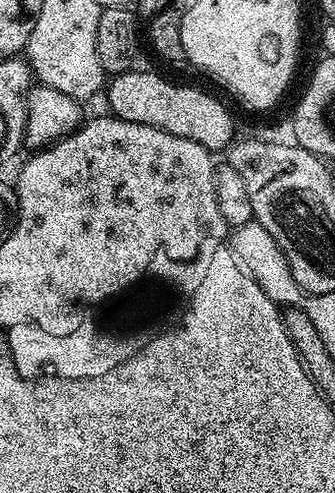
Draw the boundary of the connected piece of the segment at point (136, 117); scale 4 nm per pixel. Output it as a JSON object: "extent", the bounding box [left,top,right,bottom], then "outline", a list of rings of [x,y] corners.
{"extent":[107,72,232,151],"outline":[[[136,72],[117,73],[107,82],[111,116],[121,117],[130,123],[146,123],[146,127],[158,127],[158,131],[202,143],[202,147],[210,151],[224,151],[232,144],[232,113],[214,94],[196,85],[175,85],[156,73]]]}

